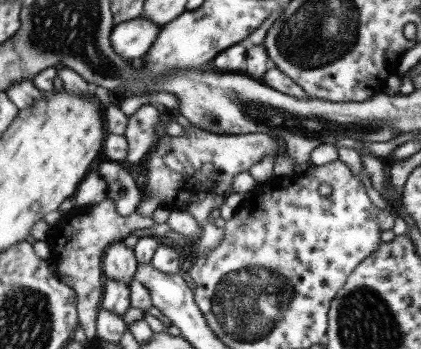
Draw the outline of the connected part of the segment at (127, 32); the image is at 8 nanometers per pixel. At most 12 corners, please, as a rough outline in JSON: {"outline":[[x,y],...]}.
{"outline":[[144,16],[114,26],[113,50],[139,61],[163,26]]}

